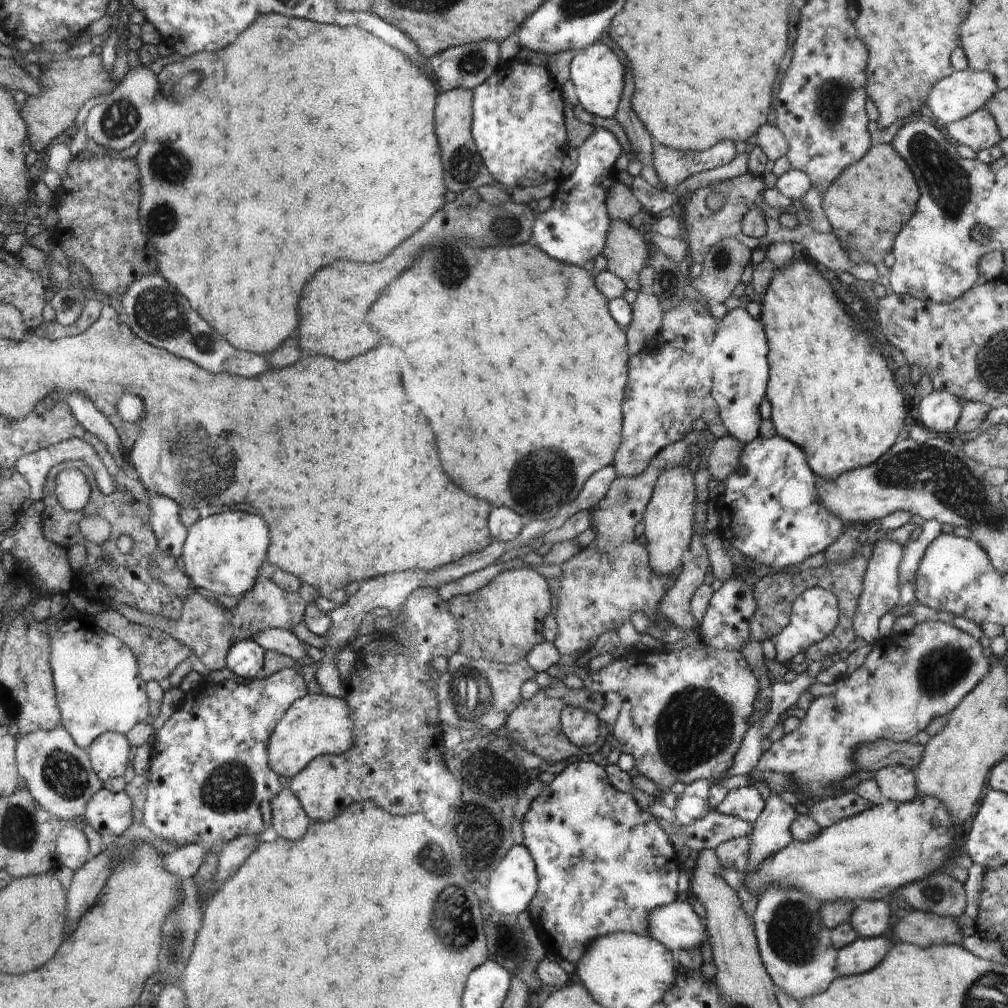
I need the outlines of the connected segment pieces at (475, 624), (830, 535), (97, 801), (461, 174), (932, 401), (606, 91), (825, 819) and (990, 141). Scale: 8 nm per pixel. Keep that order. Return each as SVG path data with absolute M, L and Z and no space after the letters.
M528 565L497 574L480 590L451 598L448 606L461 632L458 651L473 659L506 664L518 663L533 646L544 640L542 620L553 610L546 580Z
M780 437L765 439L755 438L745 444L739 464L746 467L746 474L736 471L723 480L724 493L715 500L715 507L720 513L721 521L717 533L734 546L741 554L754 559L764 566L771 566L778 570L796 568L808 557L825 550L840 536L845 524L839 516L830 512L819 502L817 492L818 477L808 466L804 451L789 440Z
M104 787L91 796L84 818L102 836L119 837L132 825L133 802L125 790L113 793Z
M465 88L440 91L440 104L436 104L436 136L440 136L440 148L444 148L444 180L448 180L448 190L454 194L495 184L495 177L487 169L475 145L471 132L473 122L474 94L471 91Z
M946 390L933 391L922 397L918 406L920 420L932 434L951 436L961 415L959 399Z
M601 41L594 43L591 47L576 49L576 55L570 62L570 79L574 83L575 92L578 96L579 104L584 107L586 112L601 116L602 118L612 118L619 110L620 96L622 96L622 76L625 76L622 70L620 60L616 54L610 50L608 45Z
M853 790L832 797L824 797L813 803L809 802L808 809L816 824L825 829L836 822L870 809L872 805L873 803L865 801Z
M982 108L955 123L942 127L944 134L956 145L964 144L978 152L992 148L1003 139L990 111Z

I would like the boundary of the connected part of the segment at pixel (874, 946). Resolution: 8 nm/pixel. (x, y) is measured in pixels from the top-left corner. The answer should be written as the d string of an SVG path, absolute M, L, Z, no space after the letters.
M858 937L848 946L837 950L838 976L857 975L872 970L882 962L892 945L885 937Z

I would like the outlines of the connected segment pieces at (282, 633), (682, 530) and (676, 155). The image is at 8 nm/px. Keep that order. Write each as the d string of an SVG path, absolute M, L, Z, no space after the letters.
M266 629L251 638L256 640L262 648L289 656L299 664L308 662L309 660L306 658L306 654L310 655L314 652L309 646L300 641L291 630Z
M680 465L662 472L659 482L656 483L654 498L644 515L644 540L651 552L651 568L656 574L670 575L680 569L683 564L683 555L690 544L692 536L692 520L694 516L694 477L688 466Z
M729 140L720 141L705 151L679 151L675 148L655 143L656 174L659 182L666 186L678 186L688 176L704 170L712 170L732 162L737 156L735 143Z

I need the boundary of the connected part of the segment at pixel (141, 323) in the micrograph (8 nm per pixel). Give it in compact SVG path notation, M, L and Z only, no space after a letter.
M158 274L145 276L132 283L122 295L122 304L123 322L138 338L176 356L191 360L212 374L228 372L230 368L230 374L252 378L268 370L268 362L262 356L234 348L220 334L216 334L206 319L189 305L188 300L182 294L174 292L174 288Z

